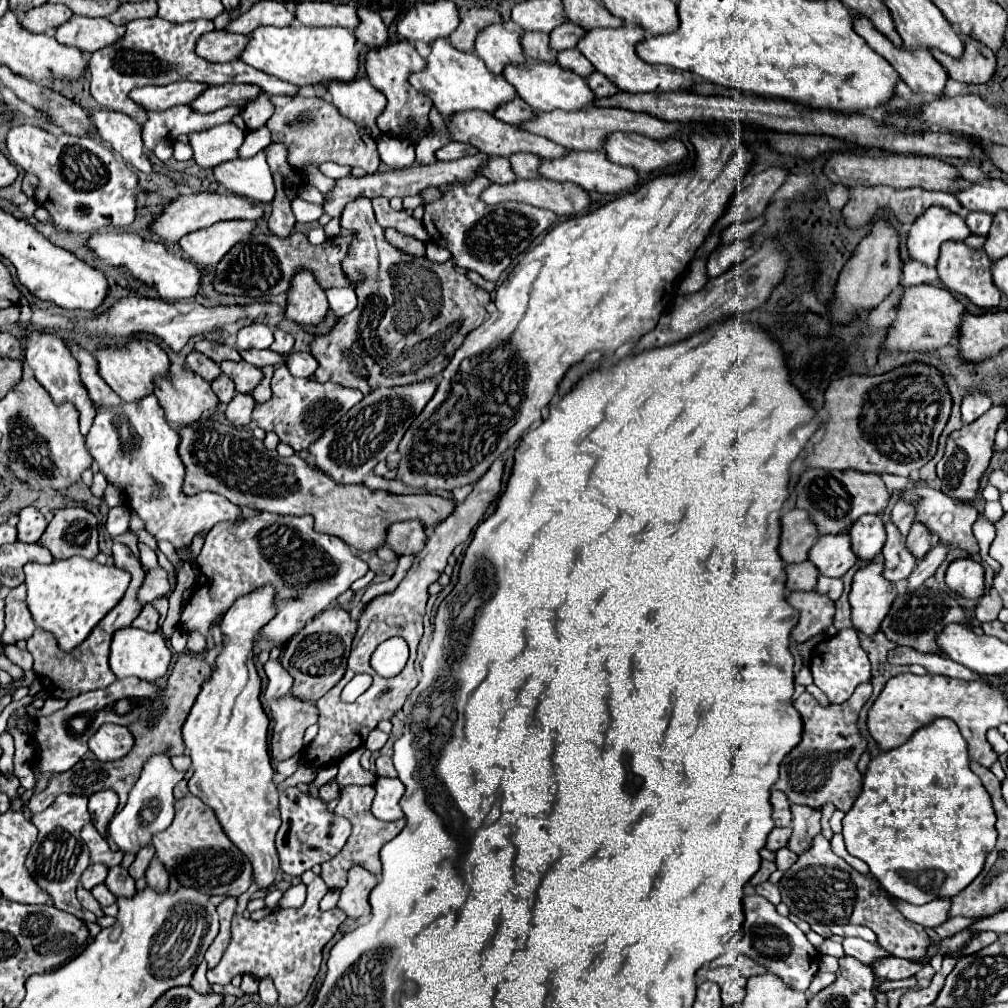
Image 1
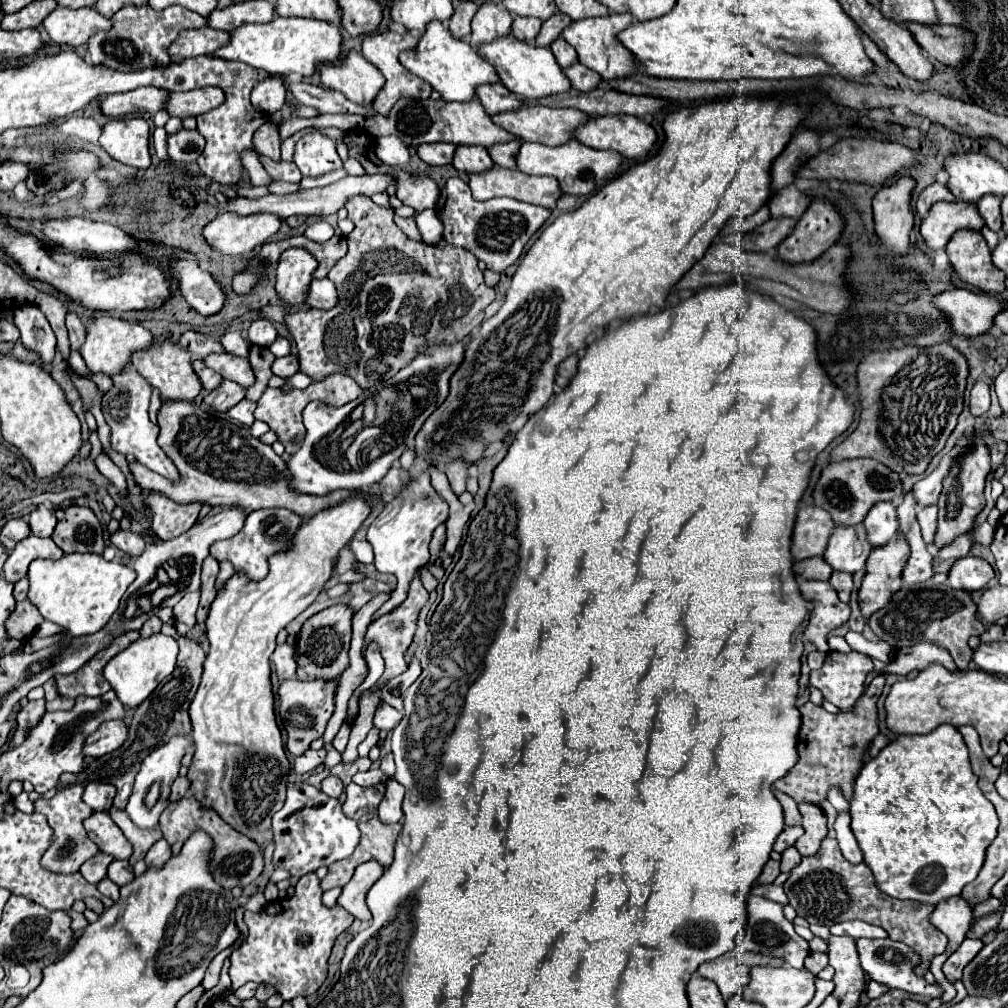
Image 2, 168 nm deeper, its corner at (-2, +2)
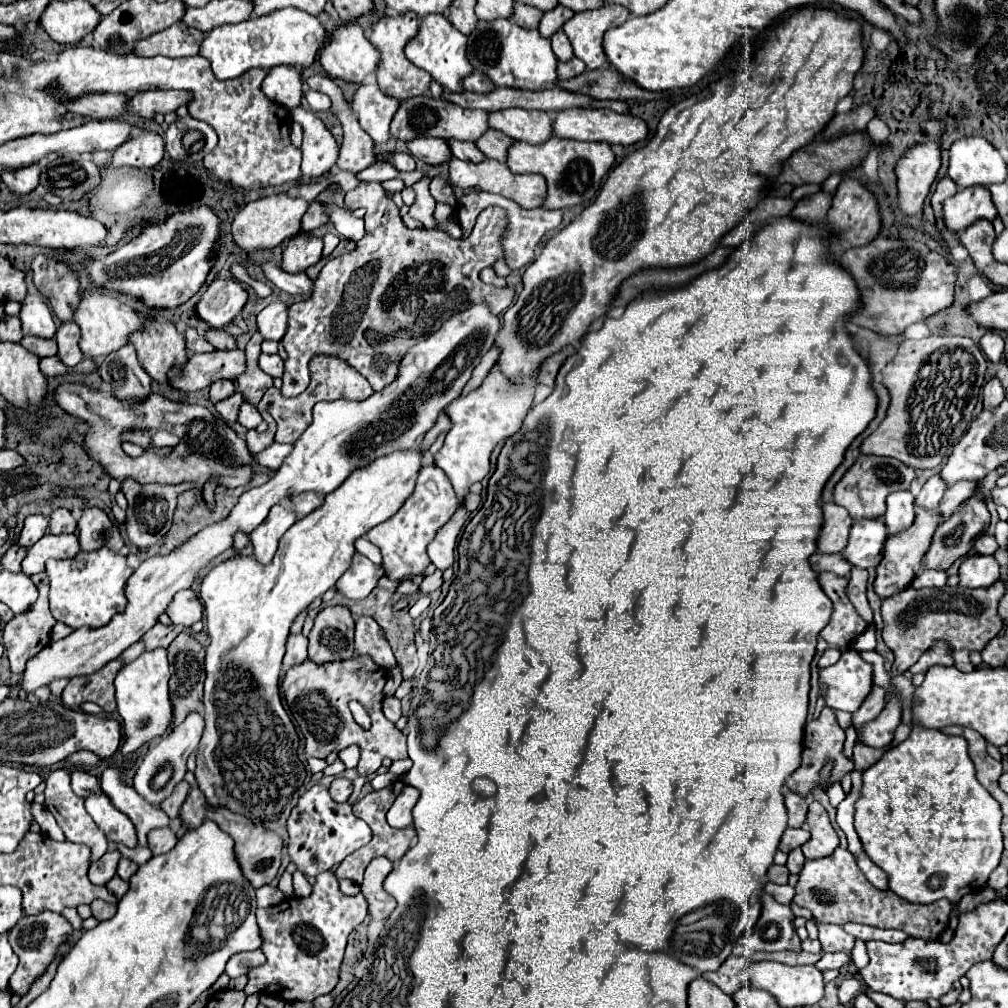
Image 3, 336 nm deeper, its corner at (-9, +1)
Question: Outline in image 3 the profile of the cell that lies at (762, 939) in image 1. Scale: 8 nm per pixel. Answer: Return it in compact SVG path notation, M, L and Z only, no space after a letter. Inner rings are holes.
M763 894L763 910L755 928L745 932L737 944L741 952L775 952L775 950L801 950L801 940L793 928L793 912L789 906L775 902Z

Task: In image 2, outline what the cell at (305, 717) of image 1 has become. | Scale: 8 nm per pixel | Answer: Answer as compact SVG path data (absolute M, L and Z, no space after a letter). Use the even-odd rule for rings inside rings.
M288 679L280 685L278 697L280 697L280 717L282 725L286 729L286 751L292 755L302 755L310 743L318 737L322 737L328 719L334 713L334 685L336 681L298 681Z

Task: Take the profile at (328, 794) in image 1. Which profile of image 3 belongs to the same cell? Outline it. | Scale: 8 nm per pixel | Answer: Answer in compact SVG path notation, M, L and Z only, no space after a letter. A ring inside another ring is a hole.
M337 776L337 778L331 782L329 792L331 792L331 798L333 798L335 802L347 802L349 796L351 796L351 792L353 792L353 784L351 784L347 778Z

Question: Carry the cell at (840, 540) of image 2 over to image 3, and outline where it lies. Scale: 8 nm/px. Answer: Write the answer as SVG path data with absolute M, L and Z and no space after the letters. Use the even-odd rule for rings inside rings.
M883 518L857 520L851 528L849 544L841 552L843 558L857 568L871 568L881 562L883 544L887 540L887 528Z

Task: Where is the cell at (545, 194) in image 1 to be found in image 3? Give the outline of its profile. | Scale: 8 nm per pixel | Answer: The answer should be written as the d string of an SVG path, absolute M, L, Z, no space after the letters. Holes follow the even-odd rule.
M451 158L449 182L453 182L453 186L459 186L463 190L483 190L483 192L501 194L523 208L539 208L543 204L543 198L547 196L547 186L541 174L513 174L511 170L507 170L505 164L491 158L485 158L481 162L463 162L459 158Z

